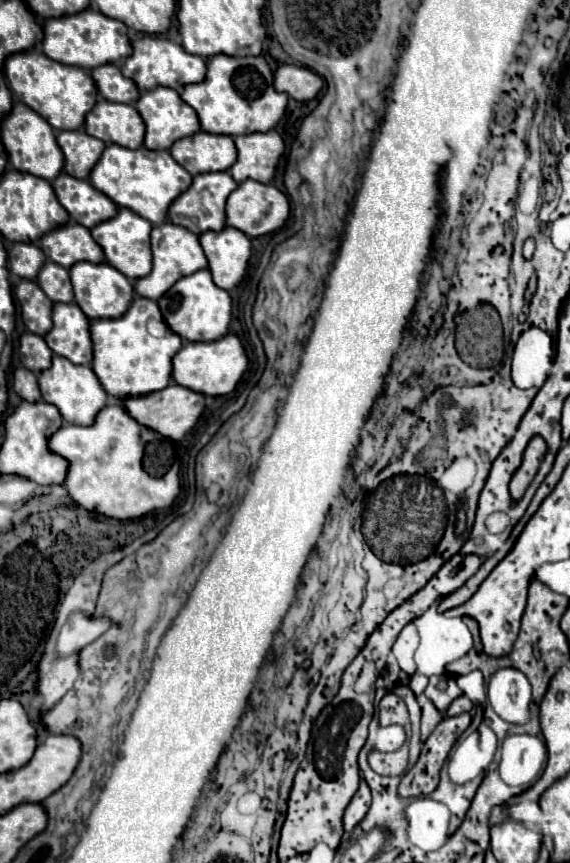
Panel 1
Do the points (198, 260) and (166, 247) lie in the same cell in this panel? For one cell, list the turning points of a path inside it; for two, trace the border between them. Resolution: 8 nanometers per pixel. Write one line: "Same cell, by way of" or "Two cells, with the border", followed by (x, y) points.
Same cell, by way of (196, 261)

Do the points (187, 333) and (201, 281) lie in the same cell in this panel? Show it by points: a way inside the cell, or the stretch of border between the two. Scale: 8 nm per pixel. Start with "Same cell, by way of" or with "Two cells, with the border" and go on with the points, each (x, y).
Same cell, by way of (203, 322), (210, 287)

